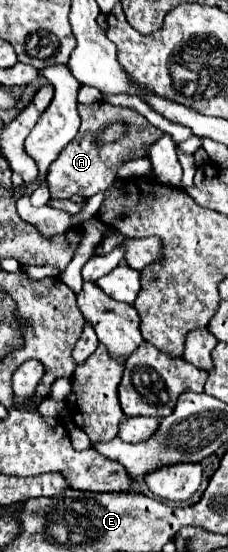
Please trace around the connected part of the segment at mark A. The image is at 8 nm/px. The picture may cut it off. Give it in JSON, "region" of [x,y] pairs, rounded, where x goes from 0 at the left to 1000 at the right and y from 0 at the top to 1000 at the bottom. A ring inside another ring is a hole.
{"region":[[[425,183],[399,190],[346,190],[338,201],[355,212],[346,241],[311,259],[294,259],[294,266],[268,274],[268,281],[215,306],[206,328],[215,328],[215,346],[224,346],[232,361],[303,361],[329,350],[390,361],[417,350],[469,346],[504,332],[513,306],[539,295],[601,288],[601,284],[636,284],[645,266],[689,259],[706,252],[706,245],[724,245],[706,234],[671,230],[627,208],[610,208],[592,197],[566,197],[566,194],[496,194],[461,183]],[[478,223],[548,223],[557,241],[478,266],[425,266],[417,263],[425,237],[469,230]]]}

